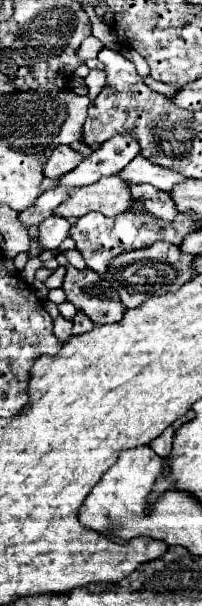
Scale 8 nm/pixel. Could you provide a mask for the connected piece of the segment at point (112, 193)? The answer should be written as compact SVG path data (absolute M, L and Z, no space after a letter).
M111 175L99 179L89 187L81 187L73 191L73 195L67 201L63 201L55 213L67 219L83 217L89 211L99 211L107 217L117 217L129 211L131 205L133 199L129 193L129 185L119 175Z

